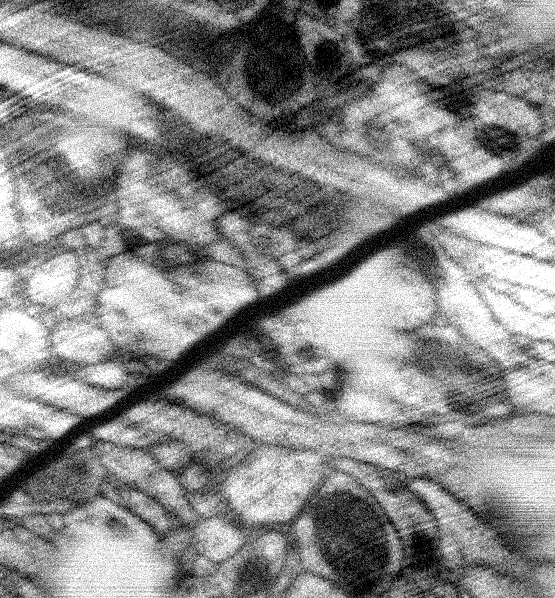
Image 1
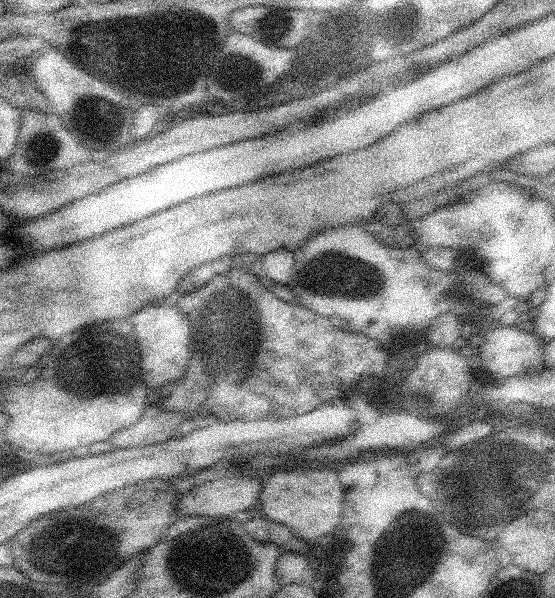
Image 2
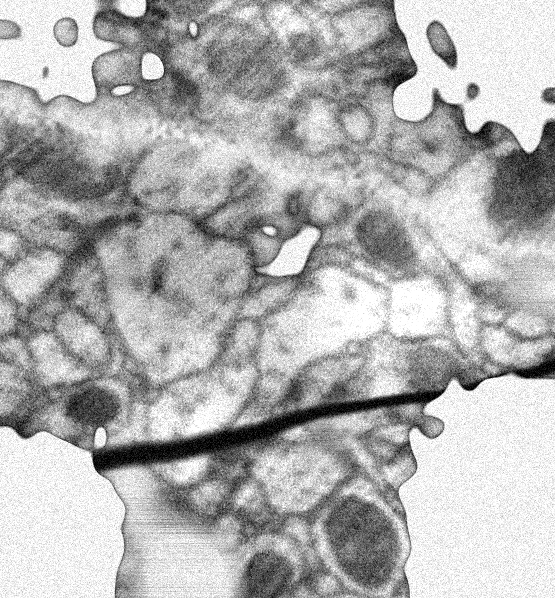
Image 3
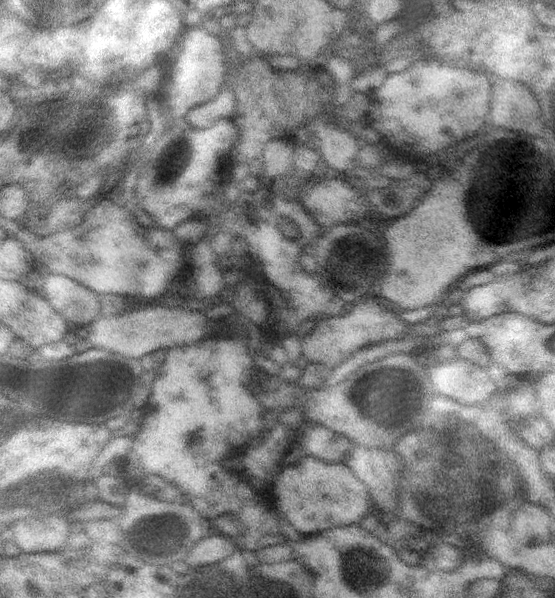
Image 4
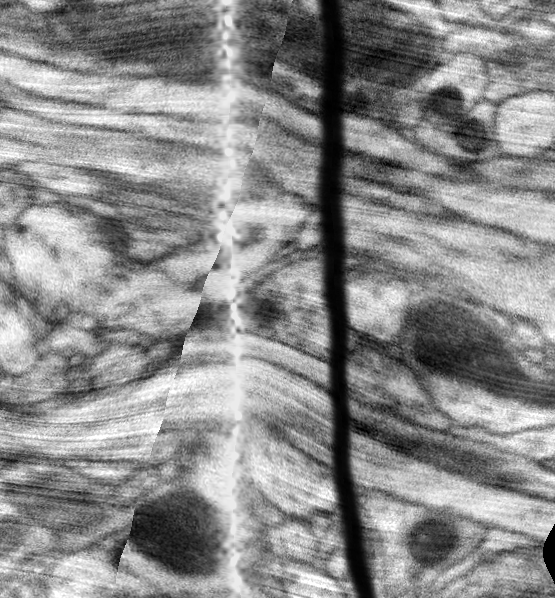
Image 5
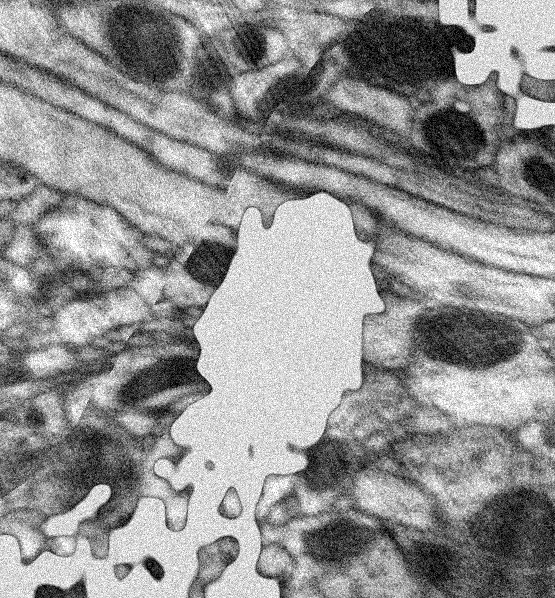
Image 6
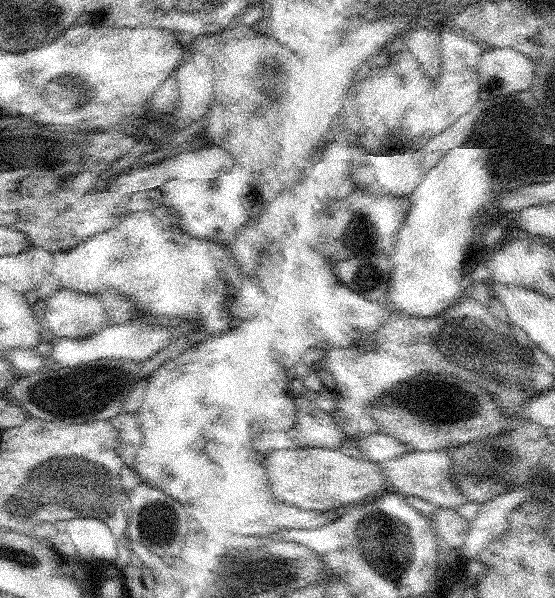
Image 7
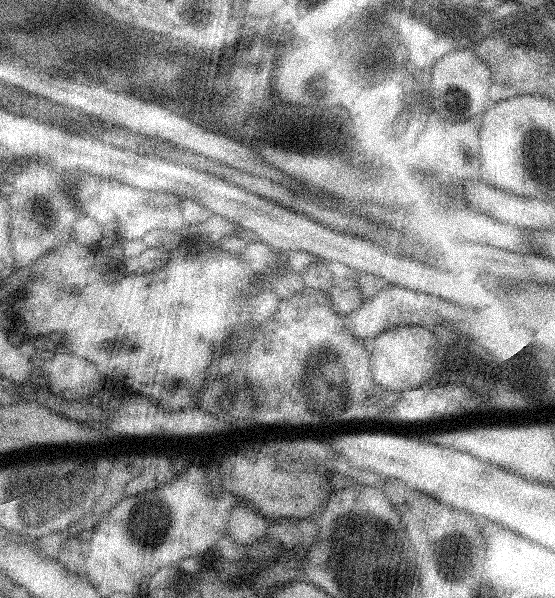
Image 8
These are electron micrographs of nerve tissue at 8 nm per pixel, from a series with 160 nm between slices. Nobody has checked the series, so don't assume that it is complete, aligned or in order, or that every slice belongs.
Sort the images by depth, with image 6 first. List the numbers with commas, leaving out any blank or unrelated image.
6, 2, 5, 8, 1, 3, 7, 4

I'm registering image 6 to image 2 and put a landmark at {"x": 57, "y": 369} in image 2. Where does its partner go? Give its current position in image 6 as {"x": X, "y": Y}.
{"x": 526, "y": 340}

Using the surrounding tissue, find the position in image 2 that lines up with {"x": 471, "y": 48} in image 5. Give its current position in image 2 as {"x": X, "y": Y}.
{"x": 54, "y": 45}

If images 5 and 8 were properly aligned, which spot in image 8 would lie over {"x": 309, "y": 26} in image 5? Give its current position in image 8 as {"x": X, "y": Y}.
{"x": 248, "y": 87}

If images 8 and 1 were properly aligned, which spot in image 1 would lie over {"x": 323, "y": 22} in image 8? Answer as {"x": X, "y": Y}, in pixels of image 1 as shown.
{"x": 336, "y": 24}

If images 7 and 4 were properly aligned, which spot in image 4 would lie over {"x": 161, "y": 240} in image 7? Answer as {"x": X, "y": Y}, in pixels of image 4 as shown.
{"x": 127, "y": 235}

